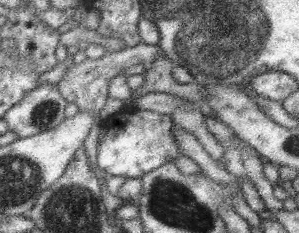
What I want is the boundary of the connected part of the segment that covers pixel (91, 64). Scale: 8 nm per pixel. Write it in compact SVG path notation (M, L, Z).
M141 43L134 47L126 46L120 51L105 52L104 55L98 59L86 58L80 63L73 62L68 58L67 72L56 85L59 92L63 93L63 96L68 102L73 102L79 110L83 112L94 114L94 118L96 118L93 128L86 138L87 140L85 140L85 150L88 154L89 164L91 164L93 171L97 174L99 182L103 180L103 176L107 176L108 173L106 170L98 168L98 144L100 128L102 128L102 124L105 124L105 118L103 118L101 111L105 108L106 102L109 100L109 84L111 84L111 80L113 80L117 74L121 74L125 68L131 68L131 66L141 63L149 64L155 60L159 54L165 55L160 45Z

